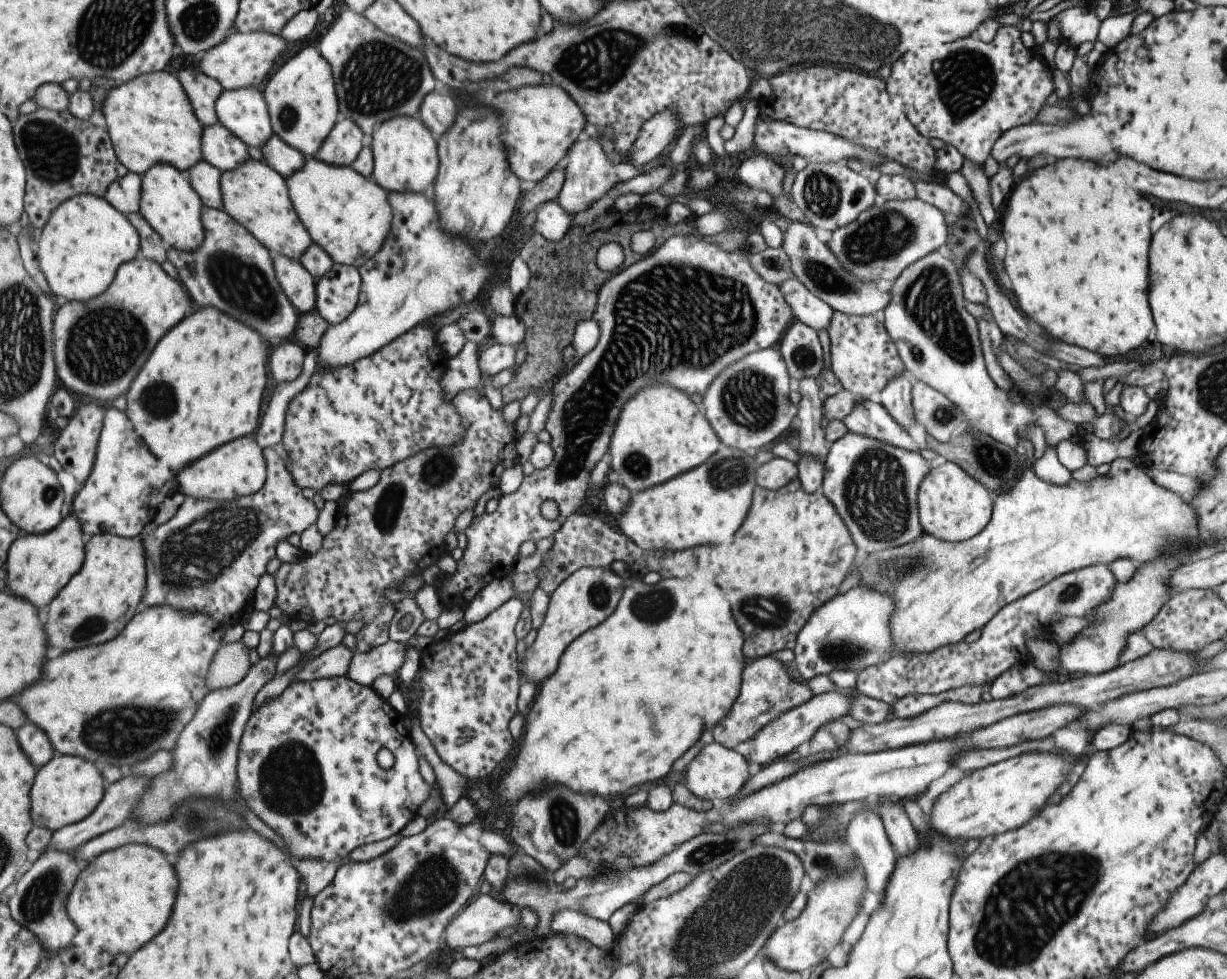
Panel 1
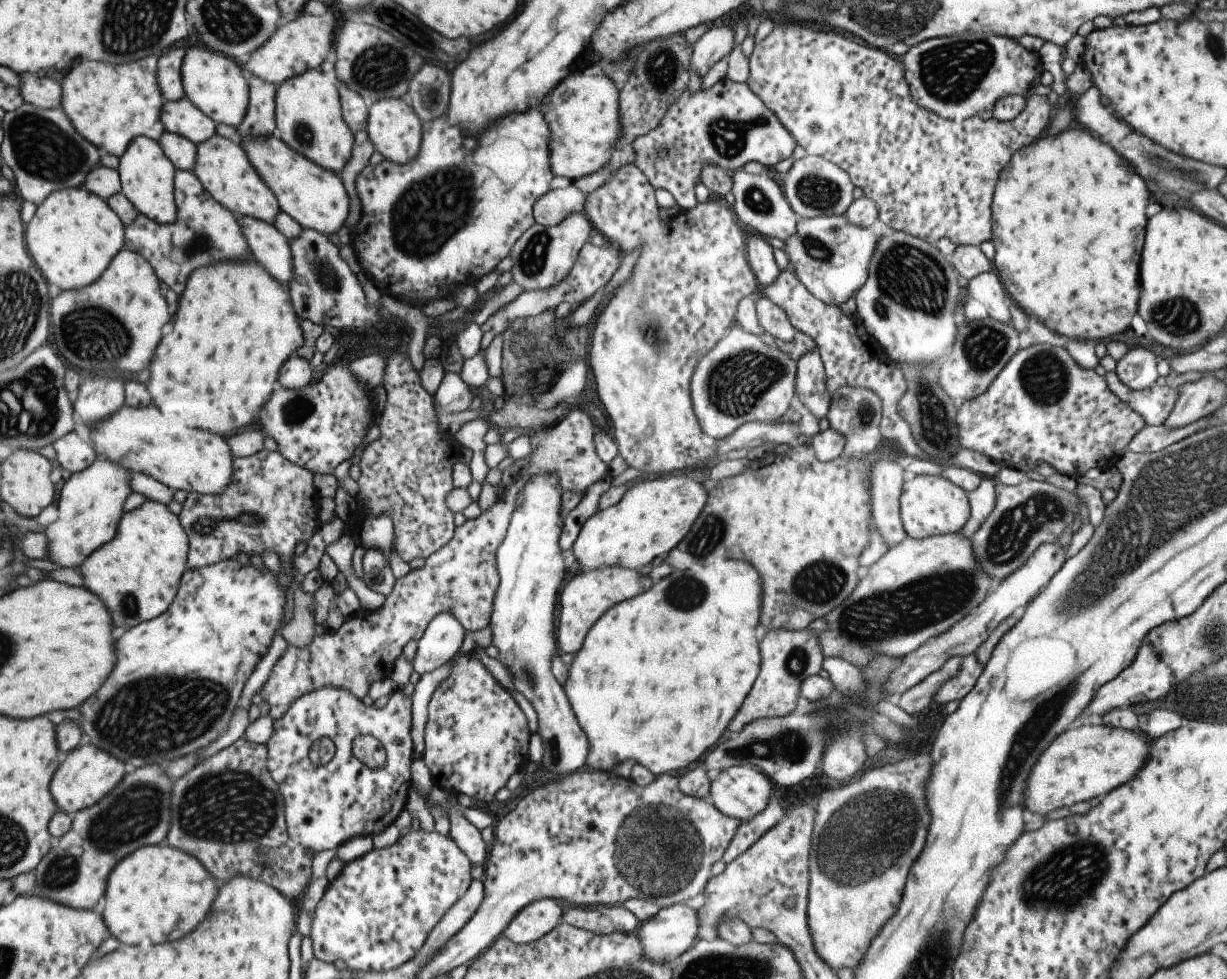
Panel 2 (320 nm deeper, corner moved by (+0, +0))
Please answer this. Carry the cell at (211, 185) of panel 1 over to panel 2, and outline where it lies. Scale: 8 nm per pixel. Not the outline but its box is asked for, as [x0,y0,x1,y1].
[159,131,198,171]

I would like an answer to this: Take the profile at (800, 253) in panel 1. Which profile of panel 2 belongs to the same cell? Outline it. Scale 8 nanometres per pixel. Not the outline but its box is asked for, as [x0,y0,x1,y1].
[730,169,799,241]

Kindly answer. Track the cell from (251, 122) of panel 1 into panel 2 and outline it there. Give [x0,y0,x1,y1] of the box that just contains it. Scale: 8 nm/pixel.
[182,47,250,129]

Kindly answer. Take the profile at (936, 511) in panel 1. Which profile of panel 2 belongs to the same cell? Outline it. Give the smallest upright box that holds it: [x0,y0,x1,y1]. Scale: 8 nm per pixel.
[899,475,970,540]

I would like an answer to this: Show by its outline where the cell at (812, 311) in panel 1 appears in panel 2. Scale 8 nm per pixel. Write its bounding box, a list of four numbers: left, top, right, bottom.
[745,233,781,286]

